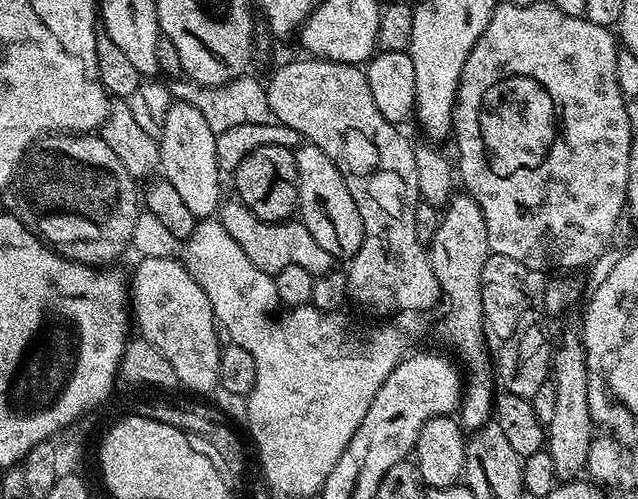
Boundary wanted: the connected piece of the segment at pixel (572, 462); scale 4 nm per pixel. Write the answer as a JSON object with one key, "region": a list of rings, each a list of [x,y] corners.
{"region":[[[569,331],[556,344],[551,364],[551,382],[555,385],[555,417],[547,425],[547,449],[555,461],[558,480],[573,481],[587,468],[587,457],[595,438],[595,420],[589,408],[589,366],[585,360],[582,336]]]}

